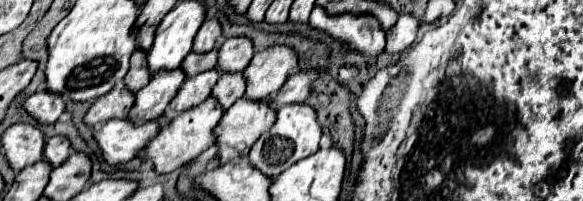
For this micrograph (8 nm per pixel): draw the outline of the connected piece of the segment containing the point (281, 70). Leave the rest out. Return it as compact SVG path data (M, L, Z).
M272 46L256 52L250 64L244 68L244 98L252 102L262 102L270 98L282 88L282 84L296 70L296 66L298 56L288 46Z

